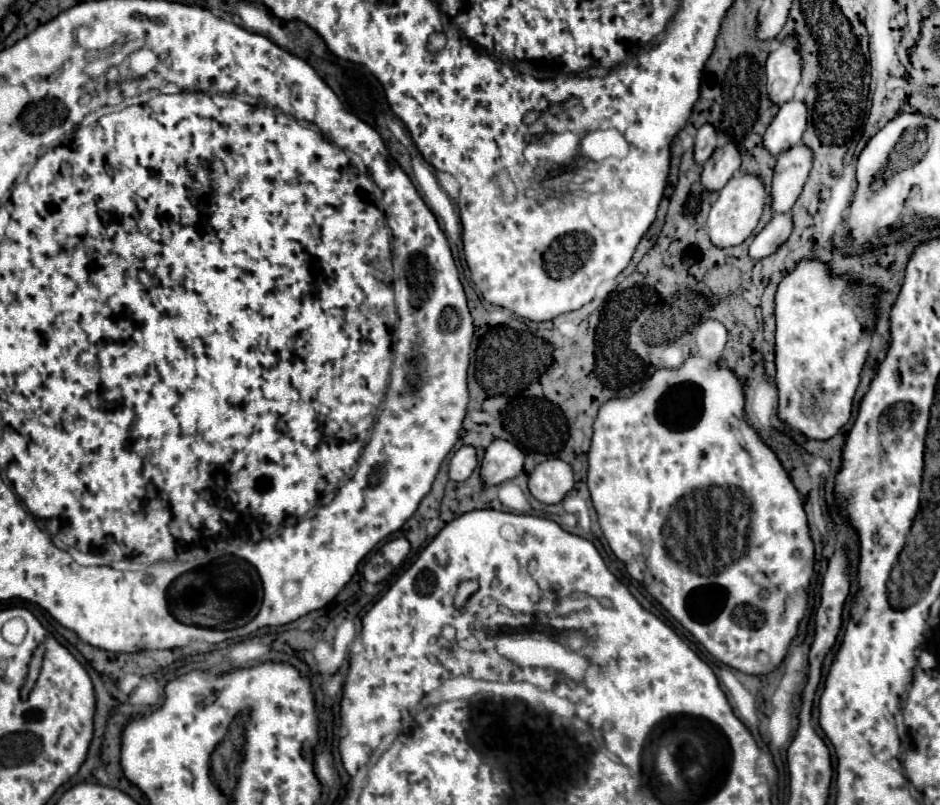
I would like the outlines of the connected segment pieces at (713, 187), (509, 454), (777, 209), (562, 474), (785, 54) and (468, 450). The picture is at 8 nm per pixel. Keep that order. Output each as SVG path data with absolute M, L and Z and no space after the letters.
M733 142L725 144L723 148L717 148L713 156L703 164L703 172L701 172L703 188L711 192L719 192L729 182L729 178L739 170L739 166L741 166L741 158Z
M495 440L485 450L481 462L481 480L487 486L497 486L505 480L515 478L523 470L523 452L507 440Z
M795 146L777 158L771 184L771 210L775 214L787 214L793 208L809 176L811 160L813 154L807 146Z
M559 458L541 462L529 476L529 492L543 504L557 504L573 488L571 466Z
M785 38L779 48L775 48L765 64L767 76L767 96L773 104L793 100L795 86L801 80L801 56L797 52L797 40Z
M461 446L451 462L449 462L449 478L455 482L463 482L471 476L471 472L477 468L477 456L473 446Z

